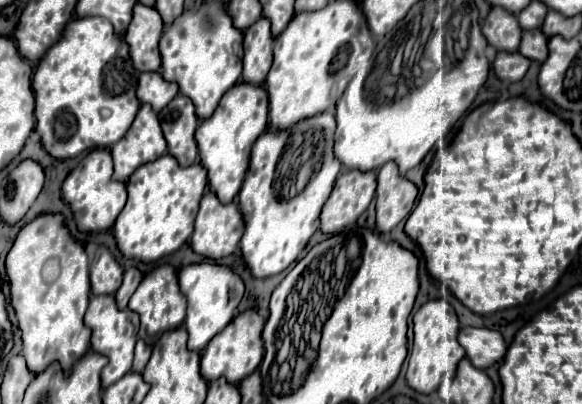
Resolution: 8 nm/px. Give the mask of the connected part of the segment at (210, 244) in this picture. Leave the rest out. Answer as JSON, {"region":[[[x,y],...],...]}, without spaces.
{"region":[[[205,193],[195,217],[191,249],[207,259],[219,261],[235,253],[243,235],[243,217],[235,203],[223,205],[215,193]]]}

